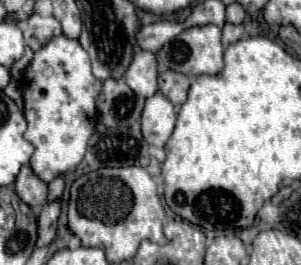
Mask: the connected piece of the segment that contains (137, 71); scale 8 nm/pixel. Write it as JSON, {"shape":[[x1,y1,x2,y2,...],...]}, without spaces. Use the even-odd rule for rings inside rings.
{"shape":[[141,51,133,55,133,61,125,73,127,85,139,97,151,97,157,93,157,61,149,51]]}

